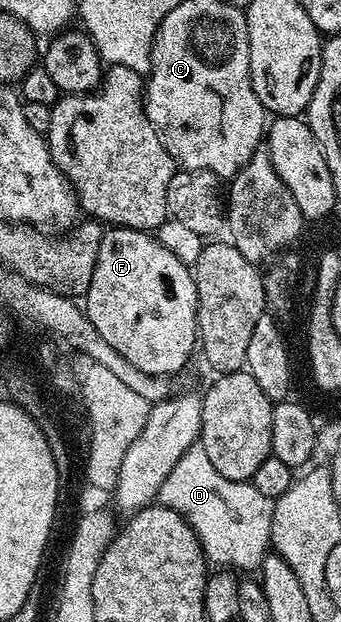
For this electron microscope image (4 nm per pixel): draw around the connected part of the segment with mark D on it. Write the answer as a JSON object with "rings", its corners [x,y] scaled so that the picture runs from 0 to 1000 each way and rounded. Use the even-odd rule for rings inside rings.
{"rings":[[[581,712],[560,715],[543,725],[543,732],[531,732],[531,738],[519,738],[519,751],[507,751],[507,757],[496,757],[496,764],[472,777],[460,805],[487,818],[528,825],[557,841],[560,852],[595,875],[598,895],[622,910],[686,912],[692,916],[757,916],[768,910],[771,900],[783,897],[795,883],[804,804],[765,796],[765,789],[754,789],[754,783],[742,783],[733,773],[660,770],[660,764],[645,764],[636,751],[625,751],[625,743],[613,738],[613,732],[601,732],[592,715]]]}

